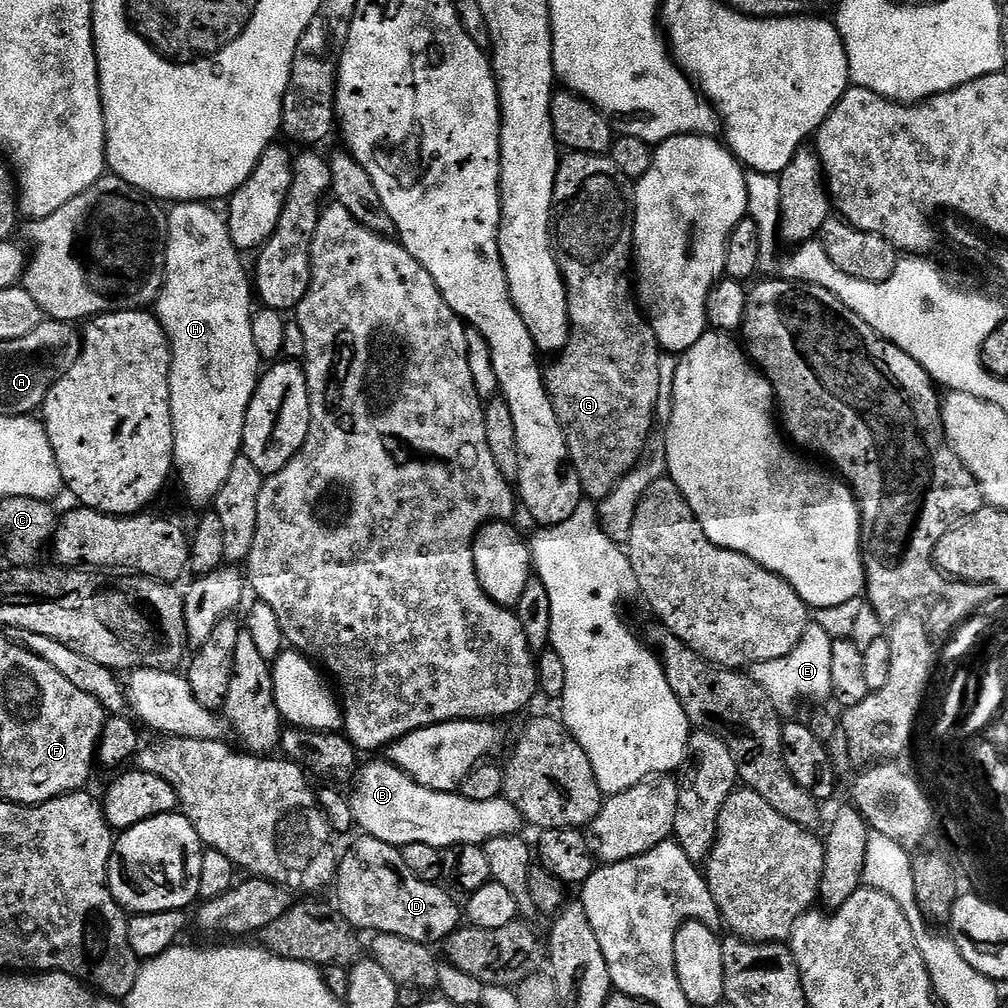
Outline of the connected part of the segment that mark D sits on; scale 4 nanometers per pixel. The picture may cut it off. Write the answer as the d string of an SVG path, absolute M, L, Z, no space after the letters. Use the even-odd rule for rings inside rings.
M361 835L360 840L356 840L348 848L348 853L339 857L336 865L336 888L335 907L350 922L352 927L364 934L398 934L398 938L410 938L410 942L422 942L431 945L433 939L443 937L461 925L462 910L456 906L453 898L443 889L440 884L422 882L422 878L414 878L402 862L400 848L394 844L387 844L373 836Z

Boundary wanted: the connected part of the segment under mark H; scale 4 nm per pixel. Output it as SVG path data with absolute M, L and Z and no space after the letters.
M176 202L167 209L168 217L168 245L166 246L166 262L164 263L164 288L154 305L154 315L164 327L168 335L168 344L172 347L172 365L168 381L170 382L170 414L172 415L172 429L174 430L174 461L175 471L180 472L180 480L184 483L184 496L194 507L204 510L215 501L222 490L226 478L230 478L230 470L234 462L242 454L244 447L244 419L246 410L250 406L250 398L256 389L256 382L262 375L262 361L258 354L258 346L254 346L254 326L252 313L254 311L254 288L250 283L250 276L244 273L244 264L239 260L238 251L231 236L223 215L215 212L215 207L204 202Z

